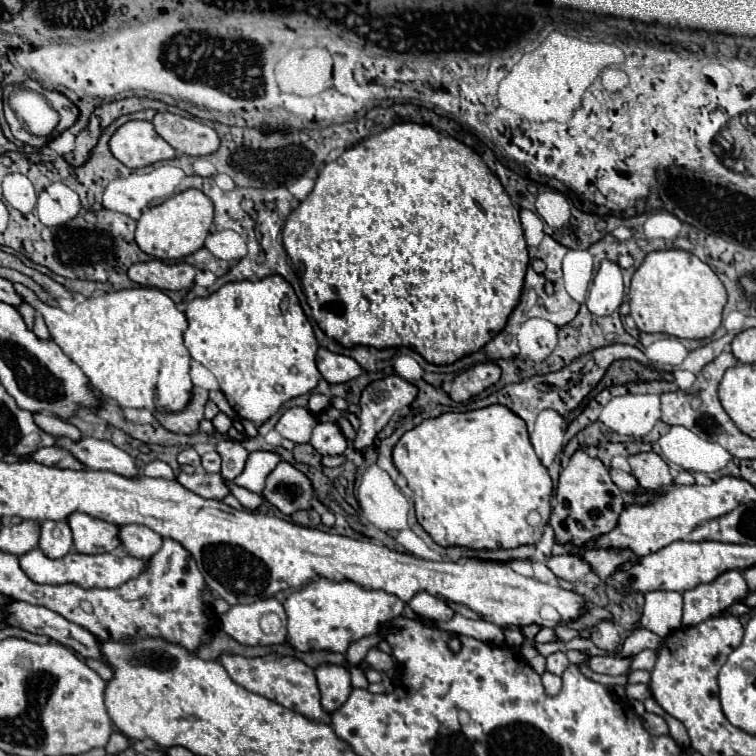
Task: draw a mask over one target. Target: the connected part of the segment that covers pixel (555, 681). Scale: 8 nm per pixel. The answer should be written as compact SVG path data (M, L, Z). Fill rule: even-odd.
M545 672L543 676L543 686L545 686L545 692L549 696L557 696L559 690L561 690L561 678L557 674L551 674L551 672Z

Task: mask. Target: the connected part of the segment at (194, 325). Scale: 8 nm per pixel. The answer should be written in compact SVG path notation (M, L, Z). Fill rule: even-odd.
M279 274L255 282L251 280L229 282L205 298L191 300L187 304L185 316L189 320L189 328L185 332L187 350L197 362L201 362L205 368L209 368L215 374L223 394L235 406L237 416L251 420L255 426L261 426L261 422L271 418L281 408L283 402L311 392L321 380L321 374L315 364L319 342L313 334L309 320L305 318L299 306L293 286ZM285 296L289 296L287 314L279 310L279 304Z

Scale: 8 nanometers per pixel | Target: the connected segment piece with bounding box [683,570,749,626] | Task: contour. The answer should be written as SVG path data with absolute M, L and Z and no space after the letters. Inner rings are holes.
M727 570L713 582L683 592L683 626L695 626L707 618L719 616L733 602L745 598L747 592L747 582L739 570Z

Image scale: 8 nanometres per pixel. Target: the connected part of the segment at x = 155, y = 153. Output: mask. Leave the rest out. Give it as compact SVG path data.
M129 120L123 126L119 126L109 140L109 150L127 168L143 168L143 166L155 164L159 160L175 158L175 150L153 130L153 124L147 120Z

